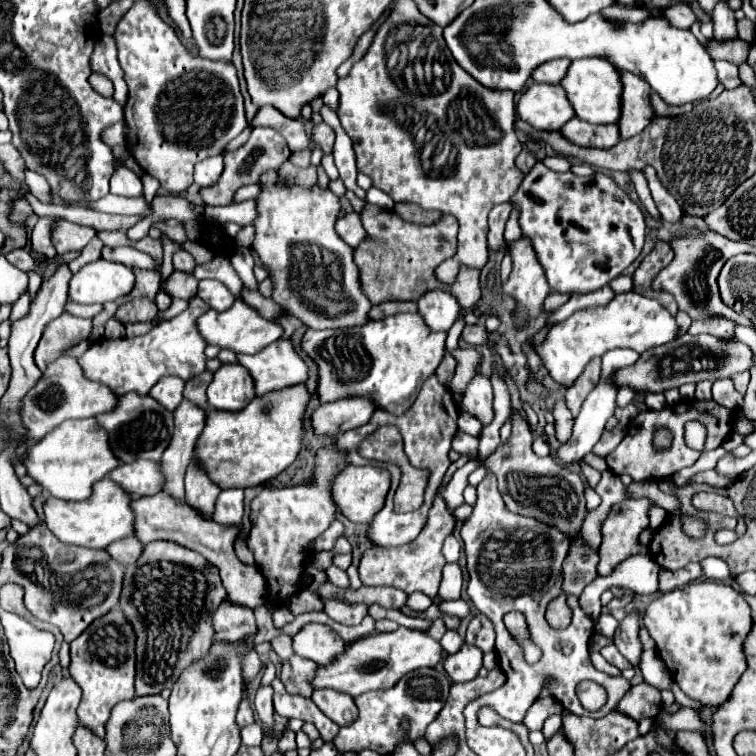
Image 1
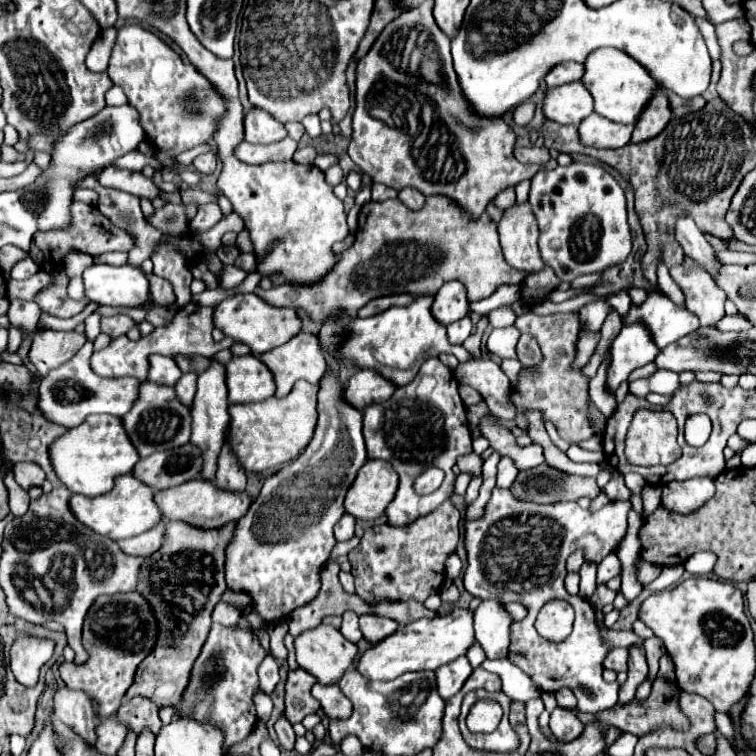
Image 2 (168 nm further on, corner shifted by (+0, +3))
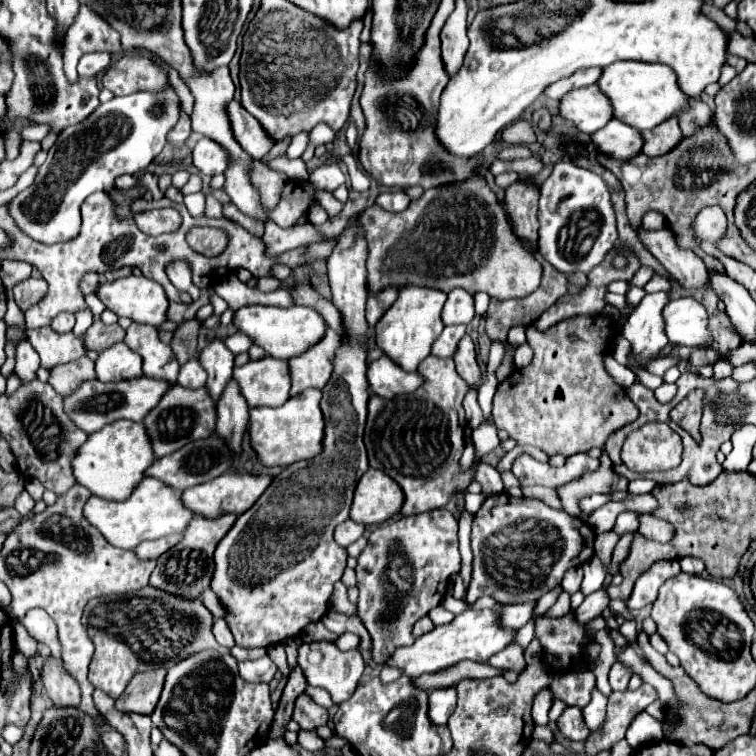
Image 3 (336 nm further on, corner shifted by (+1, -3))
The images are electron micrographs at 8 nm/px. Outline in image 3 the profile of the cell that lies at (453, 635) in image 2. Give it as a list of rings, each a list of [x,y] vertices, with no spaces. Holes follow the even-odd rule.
[[[468,609],[460,615],[456,615],[454,621],[450,621],[446,625],[438,625],[432,631],[420,635],[412,645],[398,647],[394,651],[394,655],[386,661],[386,665],[392,669],[400,669],[402,675],[406,675],[410,679],[416,679],[424,673],[444,671],[464,659],[488,661],[494,653],[502,651],[512,641],[512,637],[514,637],[514,631],[498,627],[498,619],[492,609],[486,609],[486,611]]]

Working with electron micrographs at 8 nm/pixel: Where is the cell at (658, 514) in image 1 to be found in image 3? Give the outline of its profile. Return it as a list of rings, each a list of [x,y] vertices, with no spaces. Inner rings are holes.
[[[636,479],[636,481],[630,481],[628,483],[628,491],[632,493],[632,495],[642,495],[642,493],[650,493],[652,489],[654,489],[654,481],[650,481],[650,479]]]

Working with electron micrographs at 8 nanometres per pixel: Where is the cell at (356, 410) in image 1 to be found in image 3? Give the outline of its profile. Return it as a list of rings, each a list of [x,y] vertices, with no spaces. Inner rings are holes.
[[[384,355],[368,365],[366,377],[368,377],[370,393],[374,393],[382,399],[392,399],[396,395],[412,393],[412,391],[416,391],[416,387],[422,385],[420,375],[402,371],[396,363],[386,359]]]

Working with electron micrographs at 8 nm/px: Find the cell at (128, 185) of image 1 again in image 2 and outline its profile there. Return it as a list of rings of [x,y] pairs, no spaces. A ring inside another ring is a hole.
[[[107,167],[105,171],[99,173],[97,181],[103,187],[115,187],[115,189],[133,193],[137,197],[147,197],[147,199],[159,197],[159,187],[151,179],[147,179],[143,173],[139,173],[139,171]]]

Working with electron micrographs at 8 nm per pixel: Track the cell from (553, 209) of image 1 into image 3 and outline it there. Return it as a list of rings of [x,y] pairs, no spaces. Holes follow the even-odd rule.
[[[568,161],[556,163],[552,175],[542,183],[538,221],[540,255],[564,275],[592,271],[598,263],[604,261],[606,253],[614,249],[618,239],[616,215],[608,185],[600,175]]]

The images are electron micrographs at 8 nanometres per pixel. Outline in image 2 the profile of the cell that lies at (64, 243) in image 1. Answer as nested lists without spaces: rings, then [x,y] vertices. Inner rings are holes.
[[[69,253],[67,263],[65,263],[65,273],[67,277],[81,277],[87,267],[93,265],[91,255],[81,255],[81,253]]]

